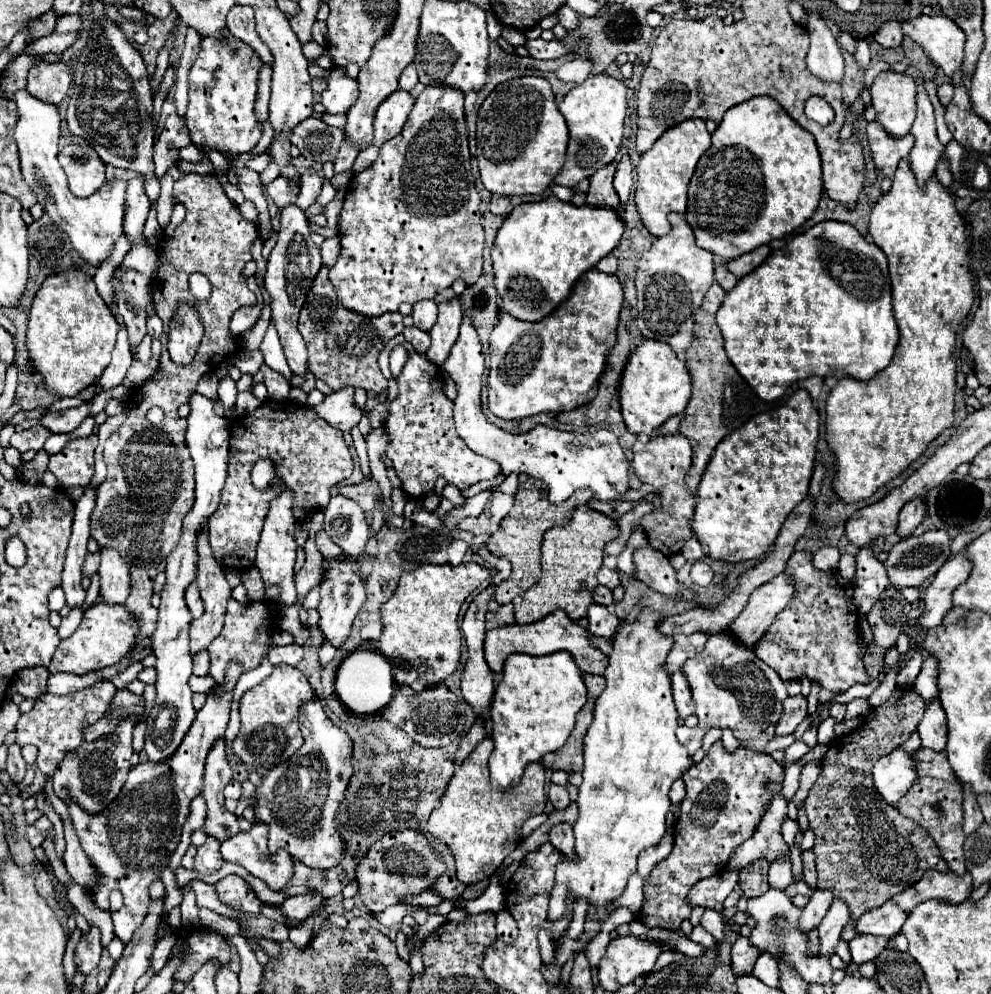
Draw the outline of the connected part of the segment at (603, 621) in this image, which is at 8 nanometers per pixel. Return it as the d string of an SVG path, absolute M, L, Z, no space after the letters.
M597 604L589 606L587 620L589 620L589 632L593 636L603 636L603 638L611 638L611 634L615 634L619 626L619 618L607 606L597 606Z

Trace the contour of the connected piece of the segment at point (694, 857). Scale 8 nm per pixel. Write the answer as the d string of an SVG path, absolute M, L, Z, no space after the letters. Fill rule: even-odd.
M717 742L715 746L711 746L711 750L705 754L705 758L699 764L693 764L683 774L683 784L687 794L681 802L681 814L675 826L673 852L651 870L647 884L643 884L645 900L639 912L639 922L645 924L647 928L667 928L667 930L681 928L681 922L691 916L691 904L687 902L689 890L699 880L721 874L725 870L725 862L729 860L731 852L753 836L763 814L769 810L773 796L779 794L783 788L783 768L767 754L753 752L747 748L739 748L737 752L729 754L721 746L721 742Z

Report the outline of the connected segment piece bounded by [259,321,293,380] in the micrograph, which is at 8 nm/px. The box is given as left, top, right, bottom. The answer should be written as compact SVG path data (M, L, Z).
M272 321L269 324L269 328L267 328L267 332L265 332L265 338L263 338L263 342L261 342L259 348L265 354L265 366L269 366L271 370L283 374L287 380L293 376L293 372L289 370L289 366L285 362L283 346L279 342L279 334L277 334Z

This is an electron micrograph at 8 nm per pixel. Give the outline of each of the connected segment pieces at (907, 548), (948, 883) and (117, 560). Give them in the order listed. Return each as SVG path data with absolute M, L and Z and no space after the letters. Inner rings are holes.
M931 530L921 536L911 536L895 544L885 560L885 570L891 586L913 586L921 588L929 576L933 576L943 562L951 556L951 538L945 530Z
M929 870L915 886L897 894L893 902L897 902L897 906L901 906L903 910L911 912L917 904L933 898L941 898L951 904L961 904L971 896L971 890L973 890L973 880L969 872L965 872L963 876L957 876L951 870L949 872Z
M101 548L101 598L107 604L125 604L131 592L129 566L113 548Z

